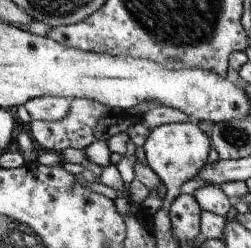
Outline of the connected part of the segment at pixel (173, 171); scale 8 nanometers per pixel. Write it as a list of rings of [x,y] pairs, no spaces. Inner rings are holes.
[[[185,122],[178,124],[163,124],[154,128],[143,149],[148,166],[157,174],[162,184],[167,188],[163,204],[167,204],[167,210],[171,208],[175,198],[181,194],[181,186],[185,182],[195,179],[197,172],[201,172],[207,164],[207,158],[211,150],[211,139],[208,138],[197,123]]]

